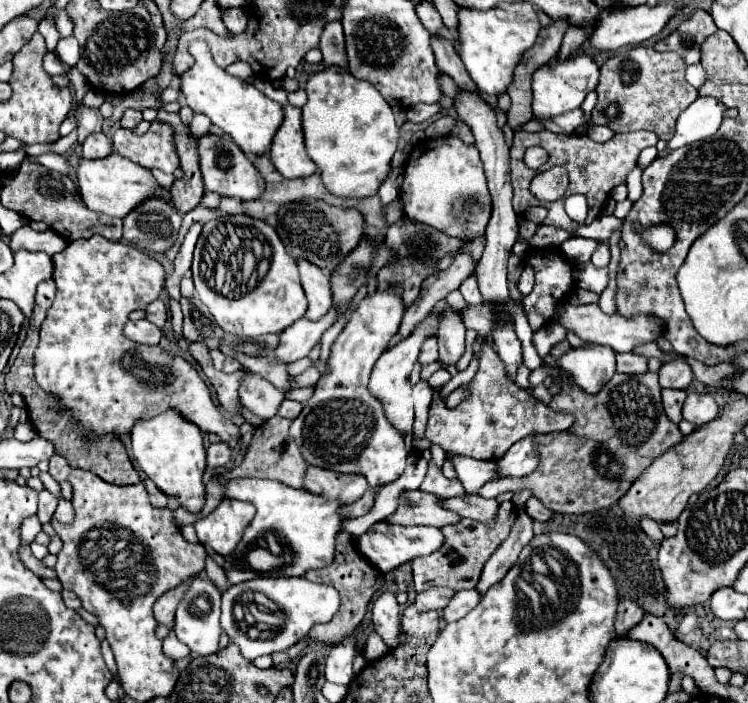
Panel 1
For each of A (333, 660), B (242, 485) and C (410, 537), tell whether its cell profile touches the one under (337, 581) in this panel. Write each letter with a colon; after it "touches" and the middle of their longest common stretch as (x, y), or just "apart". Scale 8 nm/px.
A: touches (341, 638)
B: touches (331, 562)
C: touches (366, 557)

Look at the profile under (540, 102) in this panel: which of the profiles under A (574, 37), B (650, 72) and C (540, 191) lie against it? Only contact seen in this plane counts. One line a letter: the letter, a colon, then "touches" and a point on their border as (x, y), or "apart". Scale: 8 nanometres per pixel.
A: touches (569, 56)
B: touches (599, 78)
C: apart

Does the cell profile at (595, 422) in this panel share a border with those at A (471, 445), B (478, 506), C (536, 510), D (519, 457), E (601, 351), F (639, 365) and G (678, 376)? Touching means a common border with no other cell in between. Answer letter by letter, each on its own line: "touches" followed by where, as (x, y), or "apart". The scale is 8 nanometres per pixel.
A: touches (560, 412)
B: touches (483, 496)
C: touches (542, 503)
D: touches (529, 472)
E: touches (583, 392)
F: touches (637, 373)
G: touches (658, 381)

